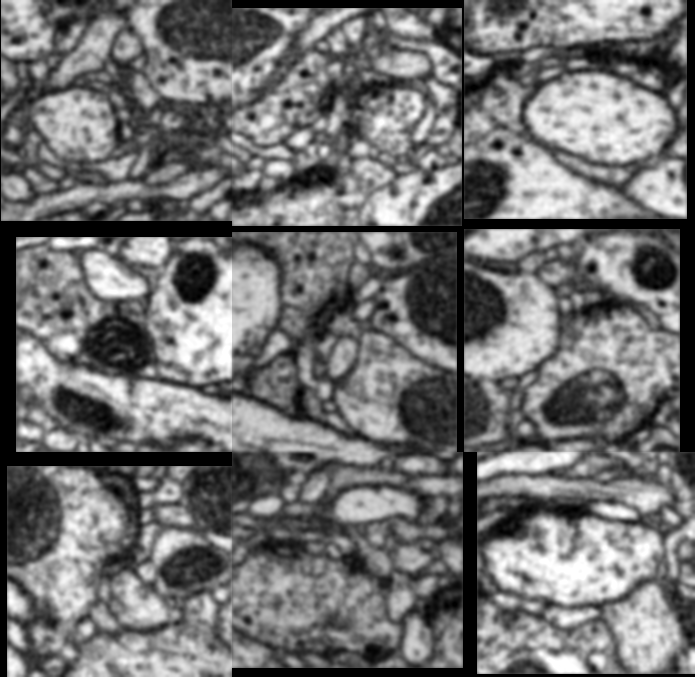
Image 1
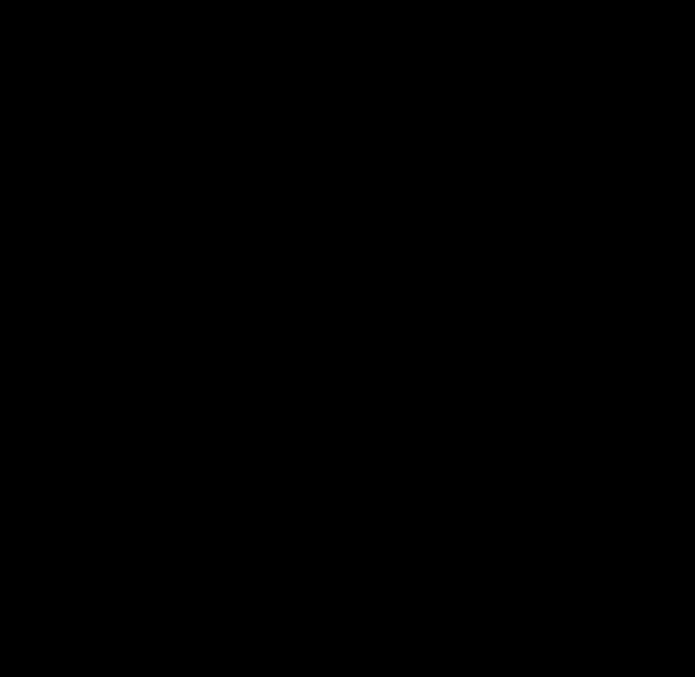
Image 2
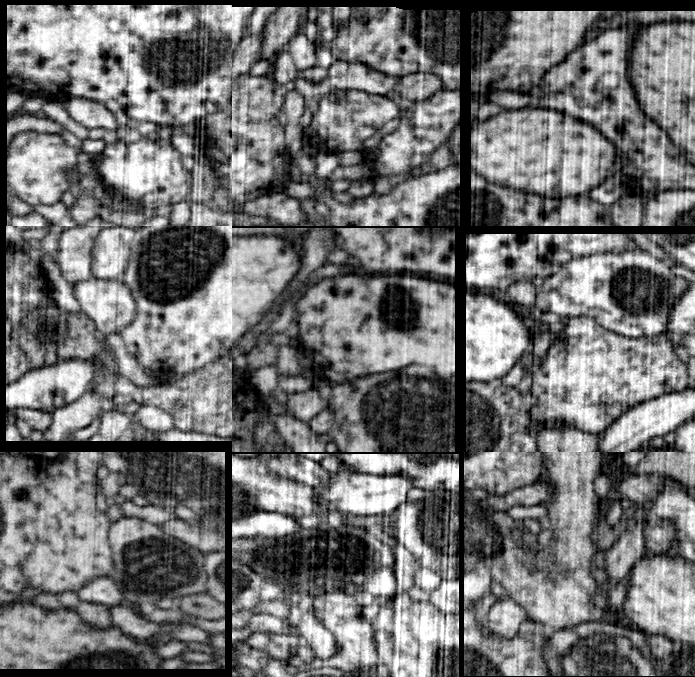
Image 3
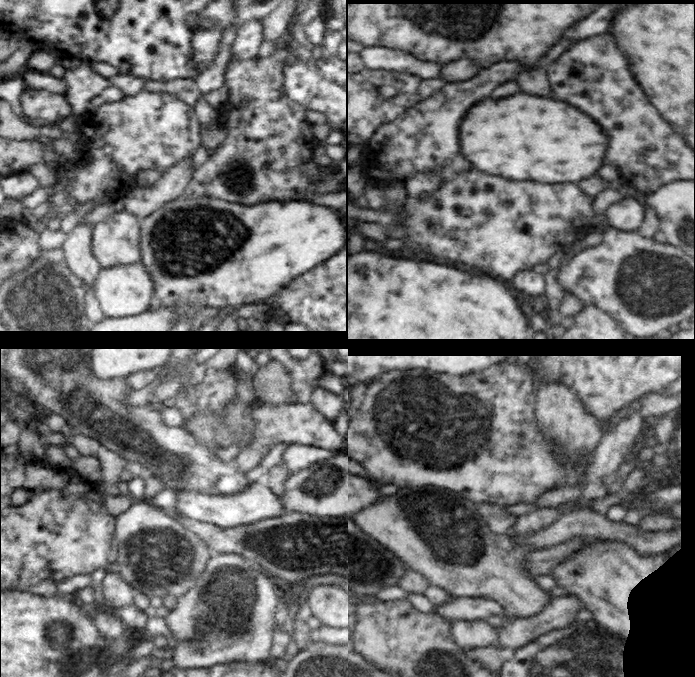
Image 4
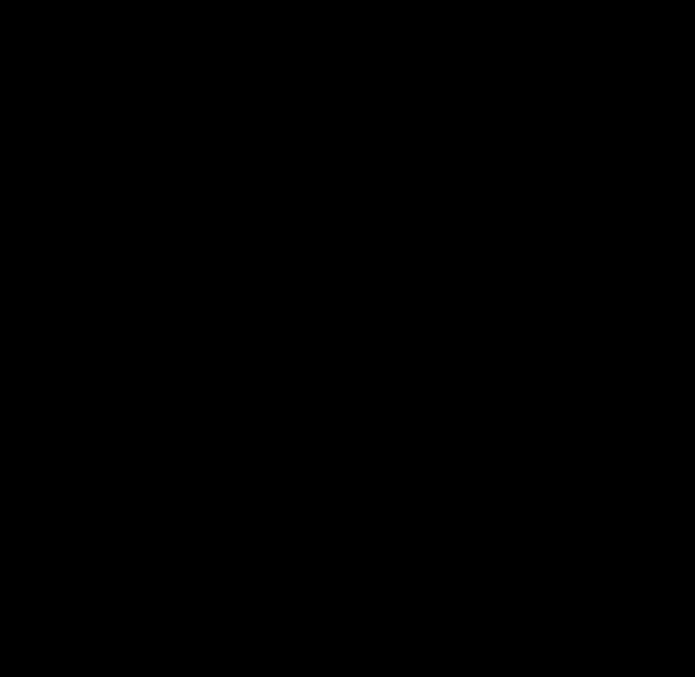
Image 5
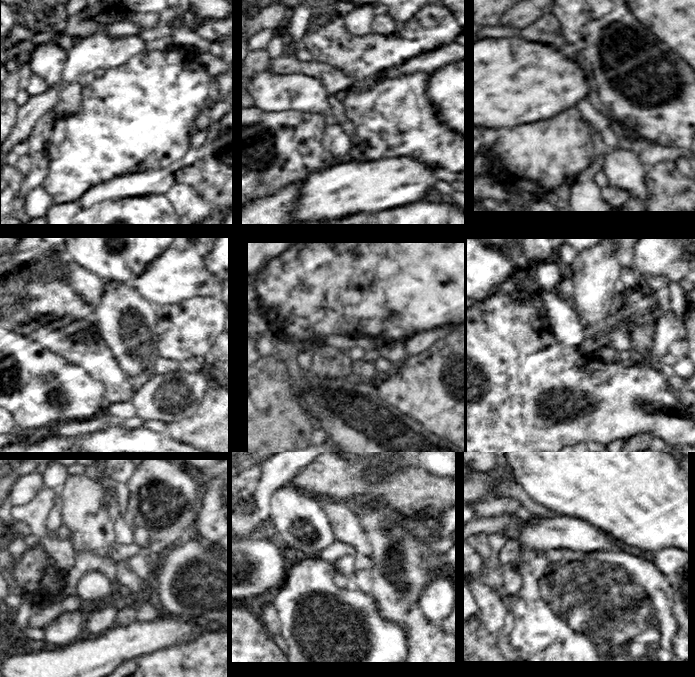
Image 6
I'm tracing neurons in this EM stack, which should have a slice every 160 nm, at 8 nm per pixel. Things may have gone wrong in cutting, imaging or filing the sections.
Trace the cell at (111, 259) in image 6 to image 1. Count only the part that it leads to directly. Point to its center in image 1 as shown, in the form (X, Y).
(151, 248)

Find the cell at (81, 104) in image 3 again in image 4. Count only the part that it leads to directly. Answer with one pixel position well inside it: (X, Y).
(84, 85)

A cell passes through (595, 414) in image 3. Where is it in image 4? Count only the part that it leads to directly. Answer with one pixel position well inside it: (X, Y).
(607, 380)

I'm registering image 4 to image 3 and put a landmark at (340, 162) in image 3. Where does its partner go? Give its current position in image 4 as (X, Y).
(365, 150)

